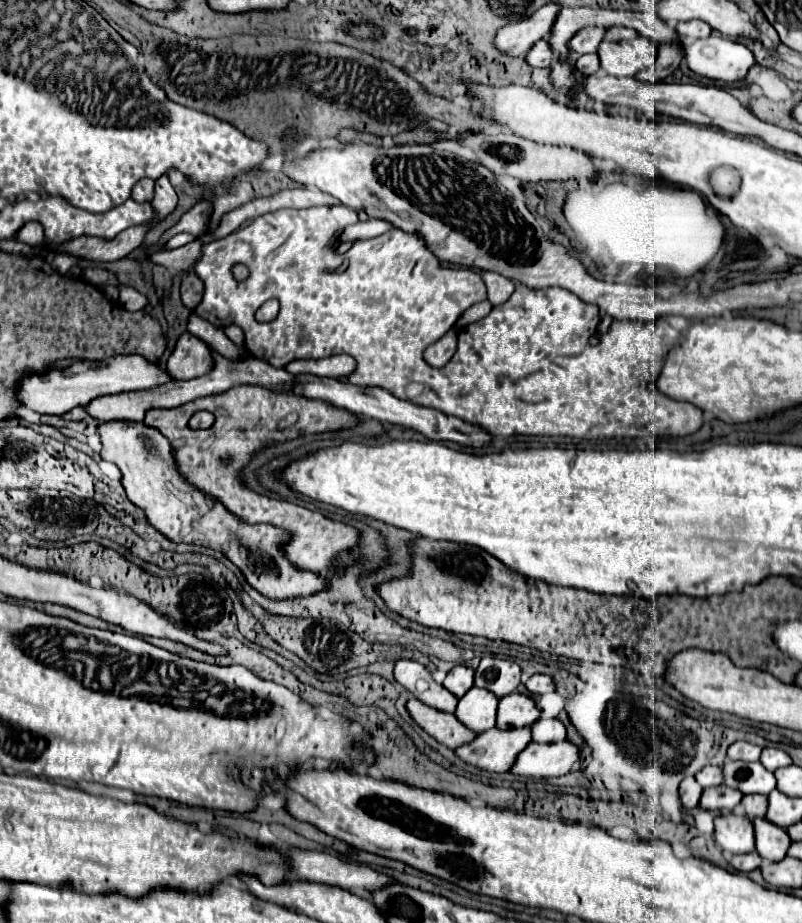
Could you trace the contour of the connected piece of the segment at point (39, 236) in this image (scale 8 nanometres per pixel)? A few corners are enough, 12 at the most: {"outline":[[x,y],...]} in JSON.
{"outline":[[27,223],[15,239],[27,245],[45,243],[41,223]]}

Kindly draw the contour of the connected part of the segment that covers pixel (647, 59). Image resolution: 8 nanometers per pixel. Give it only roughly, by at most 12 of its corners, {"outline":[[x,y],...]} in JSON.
{"outline":[[647,37],[601,41],[601,69],[633,77],[657,59]]}

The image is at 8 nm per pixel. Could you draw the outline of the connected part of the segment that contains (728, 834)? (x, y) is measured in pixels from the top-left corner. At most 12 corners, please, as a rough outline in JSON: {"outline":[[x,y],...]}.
{"outline":[[743,815],[715,819],[715,843],[731,853],[755,851]]}

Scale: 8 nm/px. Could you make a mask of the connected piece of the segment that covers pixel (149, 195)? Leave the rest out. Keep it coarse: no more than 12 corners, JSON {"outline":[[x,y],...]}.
{"outline":[[141,179],[131,197],[139,203],[153,199],[153,179]]}

